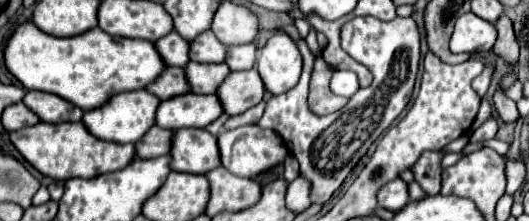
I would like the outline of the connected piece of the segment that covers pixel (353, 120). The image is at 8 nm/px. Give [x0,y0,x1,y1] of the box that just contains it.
[258,17,420,205]

